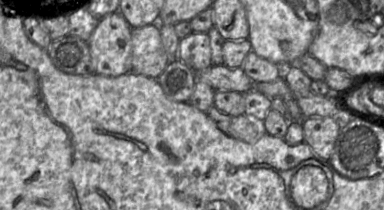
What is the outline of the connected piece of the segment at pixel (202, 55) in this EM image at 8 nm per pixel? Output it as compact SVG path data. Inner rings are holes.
M192 32L181 39L178 58L196 73L211 67L213 64L208 33Z

